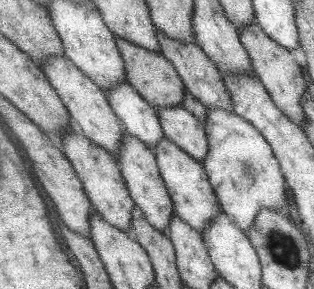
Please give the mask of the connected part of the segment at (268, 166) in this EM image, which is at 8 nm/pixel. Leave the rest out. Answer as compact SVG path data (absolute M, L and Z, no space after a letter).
M208 109L204 122L209 149L202 161L209 182L223 212L247 234L261 209L273 209L288 215L287 186L279 160L263 134L235 113Z

